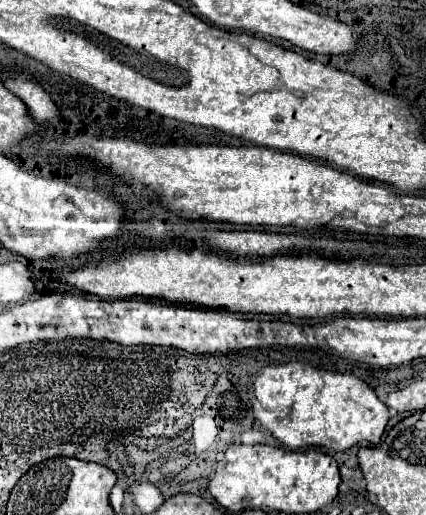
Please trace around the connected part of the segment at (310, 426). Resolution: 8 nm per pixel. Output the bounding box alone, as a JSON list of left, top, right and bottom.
[248,362,390,450]

